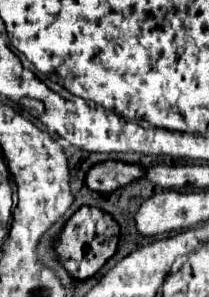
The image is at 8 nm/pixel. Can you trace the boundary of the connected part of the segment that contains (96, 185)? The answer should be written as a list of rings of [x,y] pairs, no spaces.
[[[106,160],[96,166],[92,166],[86,174],[86,186],[96,192],[114,192],[116,188],[122,188],[130,184],[132,180],[138,180],[144,174],[140,166],[126,164],[126,162],[116,162],[116,160]]]

